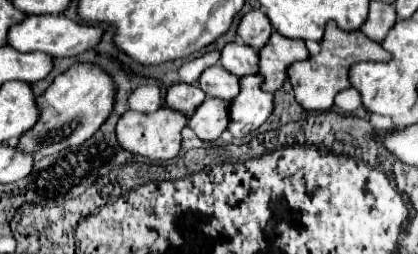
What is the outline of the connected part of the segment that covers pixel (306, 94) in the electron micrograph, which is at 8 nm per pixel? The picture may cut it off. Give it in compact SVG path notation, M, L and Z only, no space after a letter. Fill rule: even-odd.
M330 21L330 25L326 25L320 47L322 47L322 51L320 51L320 55L316 55L316 59L310 57L306 61L294 63L288 69L288 79L296 93L296 101L306 111L326 111L334 105L336 93L350 87L350 81L348 81L350 65L360 63L360 61L390 61L392 59L392 55L380 43L368 39L360 31L342 31L342 29L338 29L338 25L334 25L334 21Z

